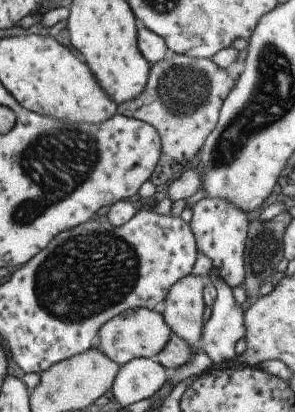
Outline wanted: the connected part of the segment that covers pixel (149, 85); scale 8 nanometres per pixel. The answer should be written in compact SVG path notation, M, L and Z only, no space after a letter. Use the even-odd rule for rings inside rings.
M175 54L171 59L162 59L151 64L146 84L142 92L134 100L116 105L115 114L142 120L150 124L158 133L161 142L160 158L148 180L154 186L168 186L182 172L193 165L200 147L214 128L223 100L233 87L234 79L226 69L216 66L211 58L190 58Z

